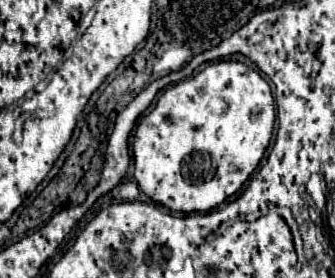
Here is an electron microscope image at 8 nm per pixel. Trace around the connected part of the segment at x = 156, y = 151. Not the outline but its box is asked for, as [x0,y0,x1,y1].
[134,60,276,212]

